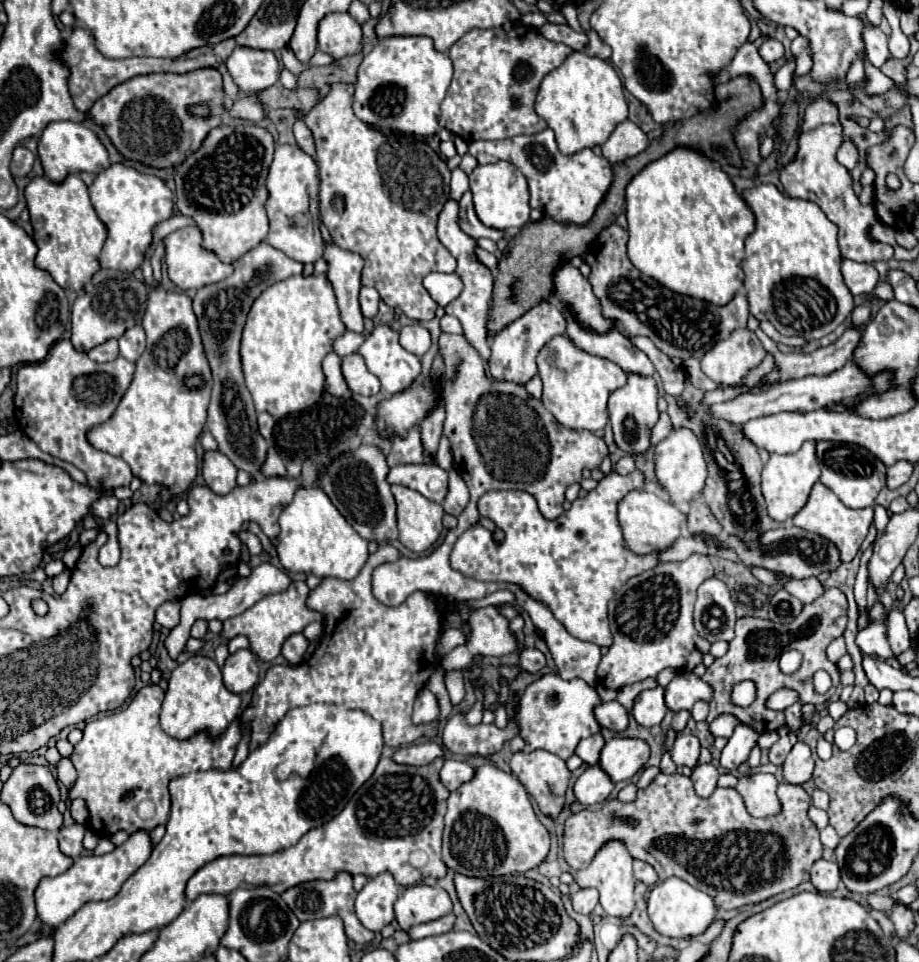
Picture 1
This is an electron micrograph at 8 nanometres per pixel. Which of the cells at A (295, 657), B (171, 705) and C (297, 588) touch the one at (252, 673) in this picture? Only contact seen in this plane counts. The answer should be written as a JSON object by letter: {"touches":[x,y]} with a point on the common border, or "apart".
{"A":"apart","B":{"touches":[225,686]},"C":{"touches":[253,653]}}

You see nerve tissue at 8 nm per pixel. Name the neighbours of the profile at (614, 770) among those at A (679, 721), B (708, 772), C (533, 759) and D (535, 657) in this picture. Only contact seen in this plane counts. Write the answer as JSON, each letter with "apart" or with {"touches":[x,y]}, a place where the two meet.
{"A":"apart","B":"apart","C":"apart","D":"apart"}

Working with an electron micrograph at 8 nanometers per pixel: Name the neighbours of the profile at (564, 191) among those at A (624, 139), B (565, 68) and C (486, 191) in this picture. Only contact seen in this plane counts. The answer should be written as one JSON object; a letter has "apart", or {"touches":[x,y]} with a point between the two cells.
{"A":{"touches":[606,159]},"B":{"touches":[560,150]},"C":{"touches":[518,170]}}

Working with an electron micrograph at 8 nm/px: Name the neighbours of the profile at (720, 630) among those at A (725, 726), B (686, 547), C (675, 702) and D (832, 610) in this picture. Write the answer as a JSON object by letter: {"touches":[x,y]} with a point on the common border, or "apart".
{"A":"apart","B":"apart","C":"apart","D":{"touches":[734,630]}}

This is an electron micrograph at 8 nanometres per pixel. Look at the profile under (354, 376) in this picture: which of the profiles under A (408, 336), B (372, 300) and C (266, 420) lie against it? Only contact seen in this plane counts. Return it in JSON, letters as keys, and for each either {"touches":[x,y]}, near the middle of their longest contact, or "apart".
{"A":"apart","B":"apart","C":"apart"}

